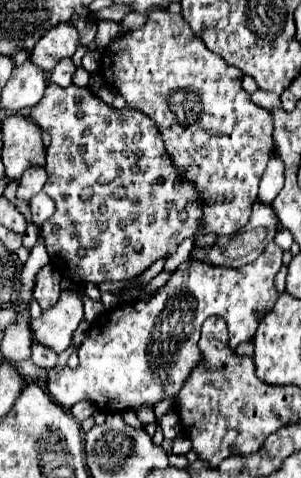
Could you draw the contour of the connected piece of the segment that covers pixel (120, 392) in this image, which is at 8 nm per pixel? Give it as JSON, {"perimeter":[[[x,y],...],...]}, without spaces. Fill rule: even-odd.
{"perimeter":[[[271,242],[265,248],[265,254],[261,254],[255,262],[243,266],[243,268],[217,268],[207,266],[197,260],[183,262],[177,272],[171,276],[171,280],[157,290],[157,294],[149,302],[129,302],[117,306],[117,310],[105,312],[101,318],[97,318],[91,324],[91,330],[87,338],[83,340],[79,354],[79,366],[69,368],[63,366],[59,370],[51,370],[47,376],[47,388],[53,396],[53,400],[63,406],[71,408],[73,404],[87,400],[93,402],[103,412],[123,412],[133,408],[153,408],[157,402],[165,398],[175,398],[181,390],[181,384],[189,378],[191,370],[203,360],[201,350],[197,346],[201,324],[209,316],[221,316],[229,328],[229,348],[235,350],[241,342],[249,342],[255,336],[255,330],[259,326],[259,320],[267,314],[267,310],[277,302],[279,294],[273,286],[275,274],[281,268],[281,256],[283,250]]]}

